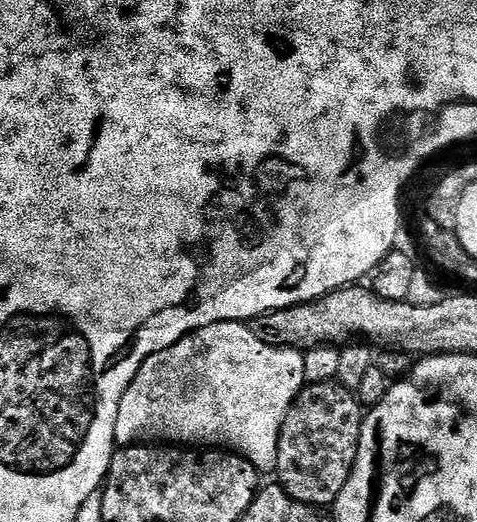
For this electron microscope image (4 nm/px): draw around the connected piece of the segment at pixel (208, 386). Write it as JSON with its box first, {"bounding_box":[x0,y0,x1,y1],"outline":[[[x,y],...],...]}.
{"bounding_box":[115,320,306,473],"outline":[[[237,320],[210,324],[190,332],[143,363],[119,407],[115,443],[119,446],[143,446],[148,442],[162,442],[167,446],[226,450],[245,457],[260,473],[274,473],[279,466],[283,424],[306,384],[305,358],[300,349],[266,344],[257,338],[250,326]]]}

